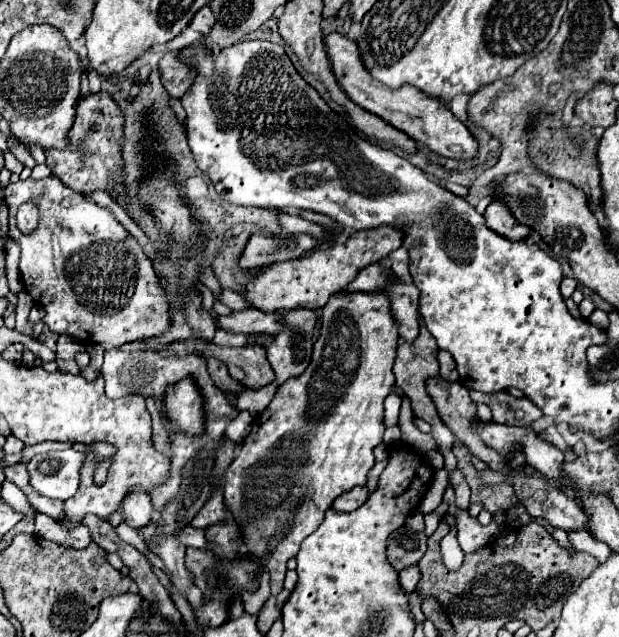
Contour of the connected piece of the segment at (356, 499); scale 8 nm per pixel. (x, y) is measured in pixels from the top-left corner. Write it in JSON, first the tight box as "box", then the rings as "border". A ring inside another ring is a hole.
{"box":[332,486,368,512],"border":[[[358,486],[354,490],[348,490],[346,494],[338,496],[332,504],[334,510],[340,510],[340,512],[350,512],[350,510],[356,510],[358,506],[362,506],[366,502],[366,496],[368,496],[368,488],[366,486]]]}

